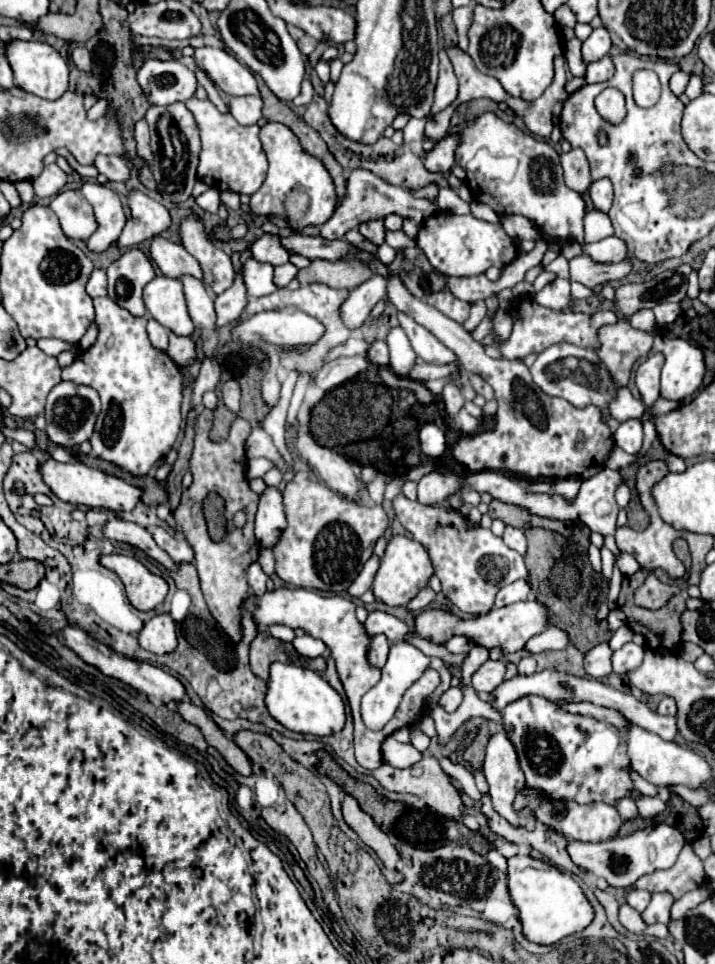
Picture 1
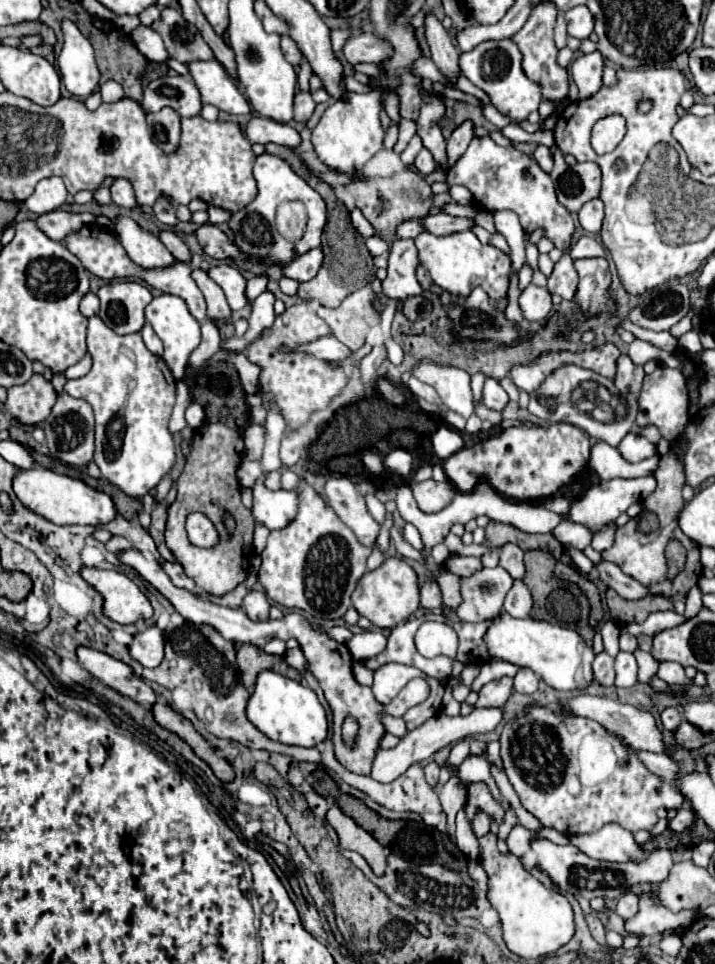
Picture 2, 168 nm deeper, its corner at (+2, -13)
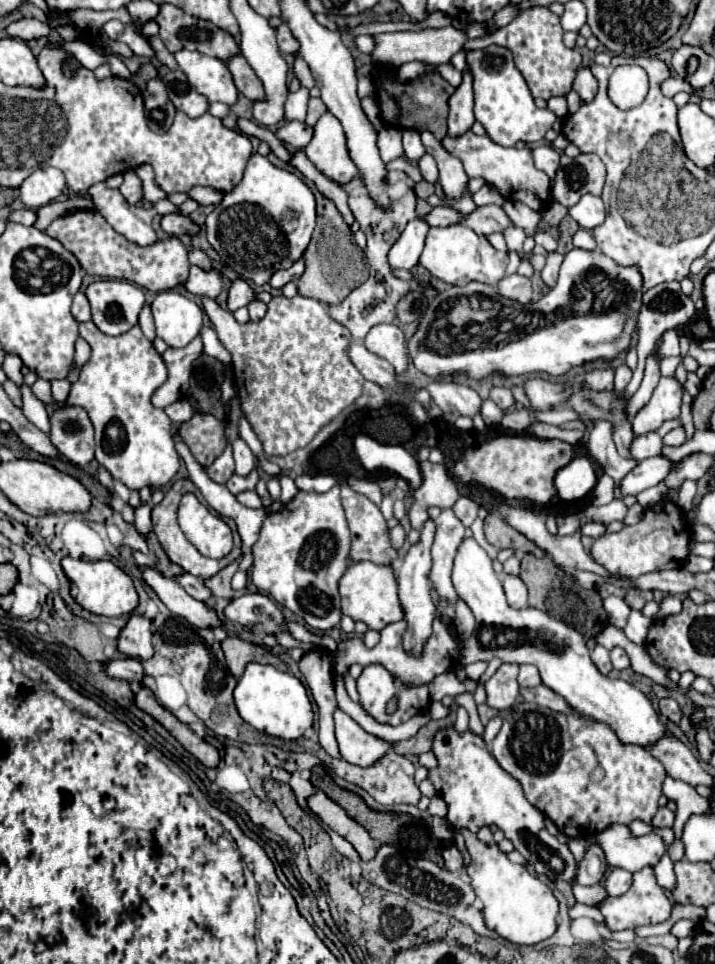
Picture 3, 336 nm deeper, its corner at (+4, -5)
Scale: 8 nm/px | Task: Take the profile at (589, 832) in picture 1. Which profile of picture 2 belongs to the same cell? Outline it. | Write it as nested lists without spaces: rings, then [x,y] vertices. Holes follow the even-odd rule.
[[[614,823],[602,827],[600,831],[586,833],[586,835],[572,835],[572,845],[578,847],[592,859],[602,861],[636,861],[640,863],[646,859],[646,851],[634,841],[634,835]]]

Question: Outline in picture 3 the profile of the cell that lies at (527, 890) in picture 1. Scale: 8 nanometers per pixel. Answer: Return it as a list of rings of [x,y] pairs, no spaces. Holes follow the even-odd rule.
[[[468,829],[454,831],[454,841],[464,857],[464,867],[472,877],[472,887],[476,897],[484,903],[484,921],[486,927],[496,931],[500,937],[514,945],[536,945],[548,937],[552,937],[558,929],[558,899],[552,889],[542,883],[536,875],[528,873],[524,865],[512,863],[496,843],[482,843],[476,833]]]

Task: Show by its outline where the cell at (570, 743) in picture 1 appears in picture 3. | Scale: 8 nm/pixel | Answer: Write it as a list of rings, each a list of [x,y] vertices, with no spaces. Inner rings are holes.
[[[524,701],[504,719],[500,733],[492,741],[490,753],[498,765],[522,785],[524,797],[552,819],[566,837],[584,839],[614,823],[632,823],[634,819],[652,821],[658,811],[662,781],[666,777],[664,765],[644,747],[622,743],[606,723],[584,719],[580,715],[548,711],[548,707]]]

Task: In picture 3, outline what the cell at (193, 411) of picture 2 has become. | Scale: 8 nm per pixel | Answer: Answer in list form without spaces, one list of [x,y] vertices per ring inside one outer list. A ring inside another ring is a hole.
[[[178,399],[176,403],[168,405],[164,411],[166,411],[168,417],[170,417],[172,421],[176,421],[176,423],[184,423],[184,421],[192,419],[192,415],[194,415],[194,409],[192,409],[192,405],[190,405],[186,399]]]

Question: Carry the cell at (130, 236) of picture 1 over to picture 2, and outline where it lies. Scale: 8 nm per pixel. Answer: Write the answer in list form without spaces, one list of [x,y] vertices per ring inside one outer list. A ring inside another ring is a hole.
[[[166,229],[166,231],[160,233],[158,237],[160,237],[160,241],[166,245],[166,249],[168,249],[178,261],[184,261],[184,263],[190,263],[190,261],[192,261],[192,255],[190,255],[188,245],[186,245],[178,235],[174,235],[172,231]]]

